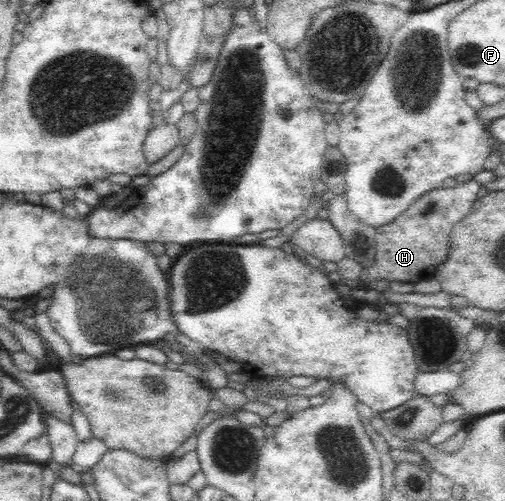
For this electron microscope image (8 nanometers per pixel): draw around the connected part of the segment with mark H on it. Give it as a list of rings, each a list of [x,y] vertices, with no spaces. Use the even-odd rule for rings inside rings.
[[[474,179],[457,182],[451,188],[436,187],[419,197],[403,214],[394,221],[376,228],[375,260],[371,266],[361,271],[359,280],[368,285],[373,280],[400,281],[403,283],[417,283],[421,280],[431,279],[439,264],[447,260],[449,254],[449,241],[452,228],[470,213],[474,202],[484,191],[483,186]]]

